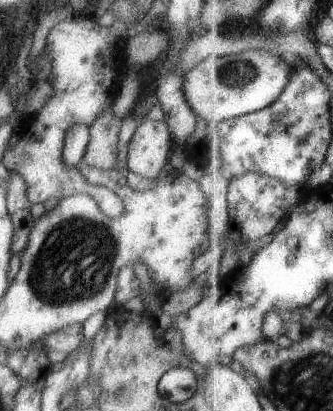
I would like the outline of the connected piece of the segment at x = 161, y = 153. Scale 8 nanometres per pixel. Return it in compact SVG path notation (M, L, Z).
M144 119L129 143L128 170L148 179L158 177L174 150L172 139L166 121Z

